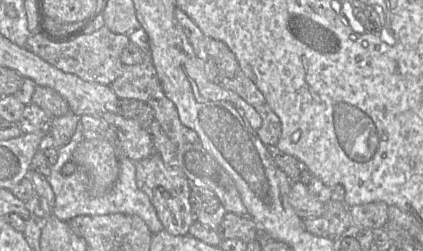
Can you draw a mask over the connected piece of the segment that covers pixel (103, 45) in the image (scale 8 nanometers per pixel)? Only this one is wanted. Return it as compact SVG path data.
M104 25L93 33L84 33L72 41L62 43L52 42L36 32L30 35L25 48L63 72L75 74L88 82L109 86L123 72L121 53L129 43L128 35L114 33Z

